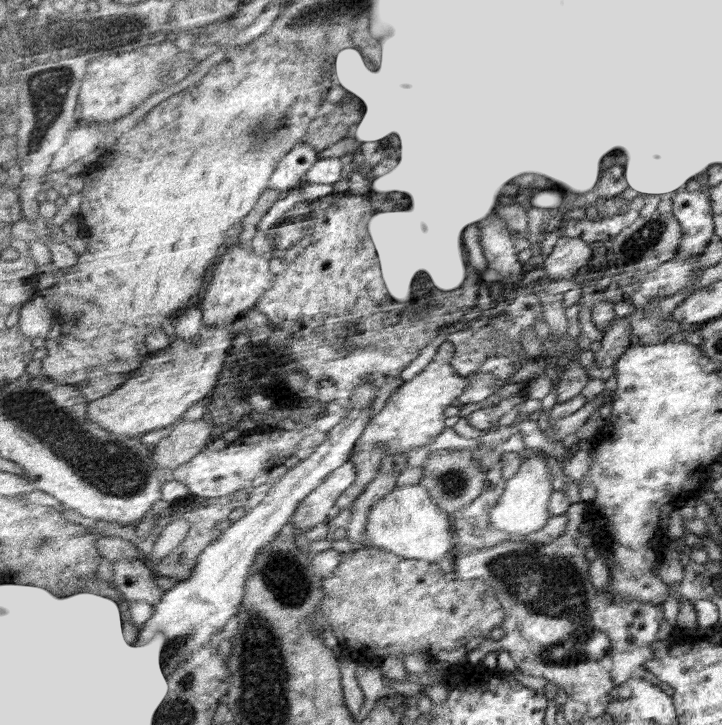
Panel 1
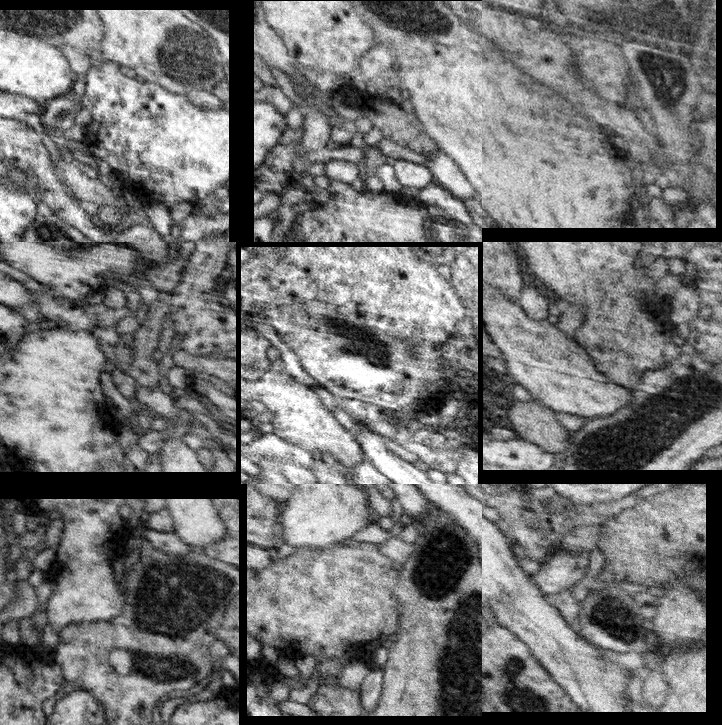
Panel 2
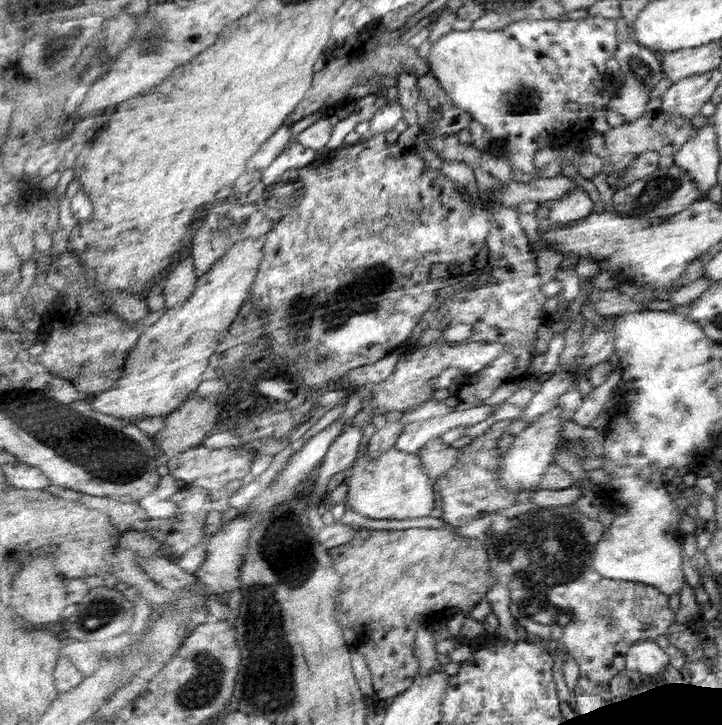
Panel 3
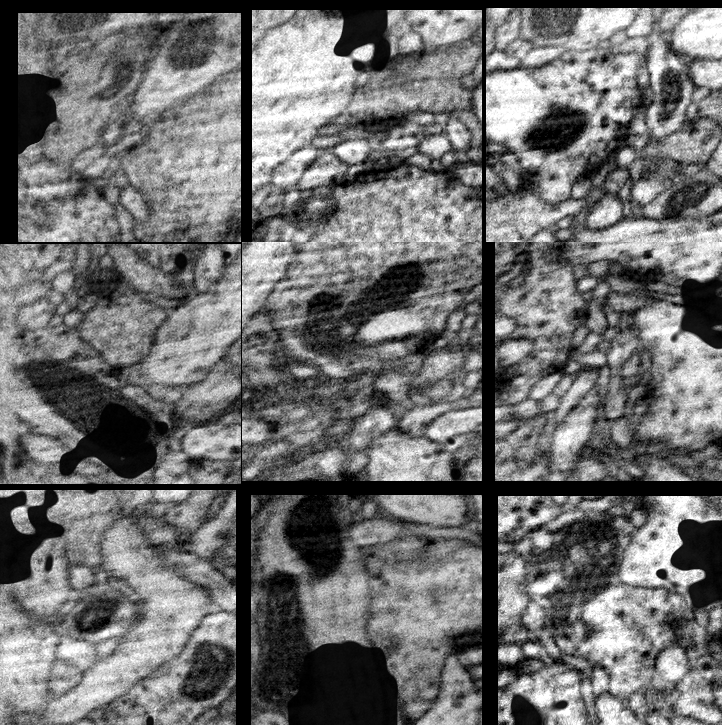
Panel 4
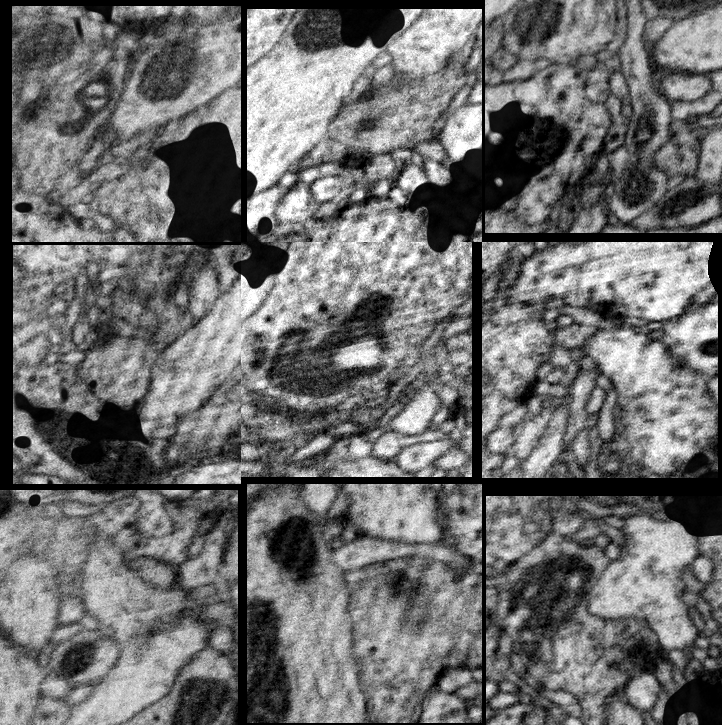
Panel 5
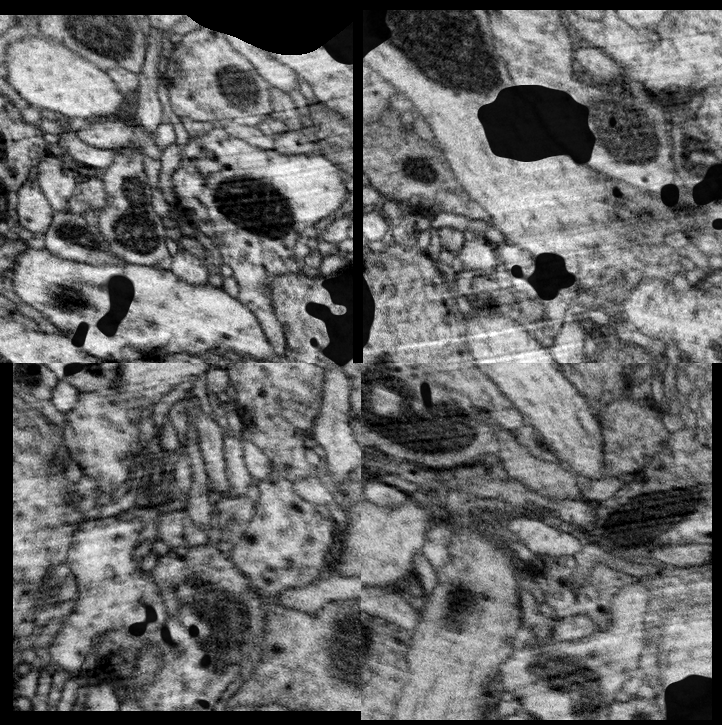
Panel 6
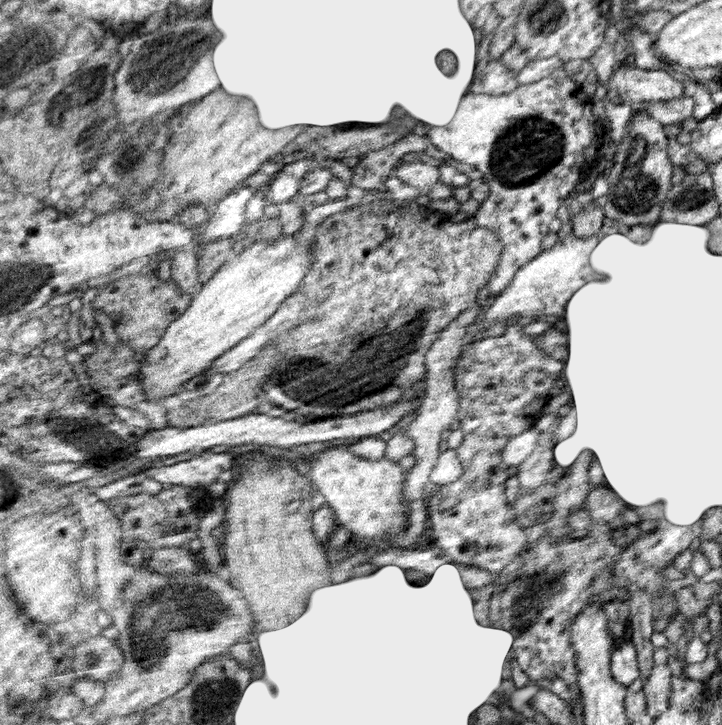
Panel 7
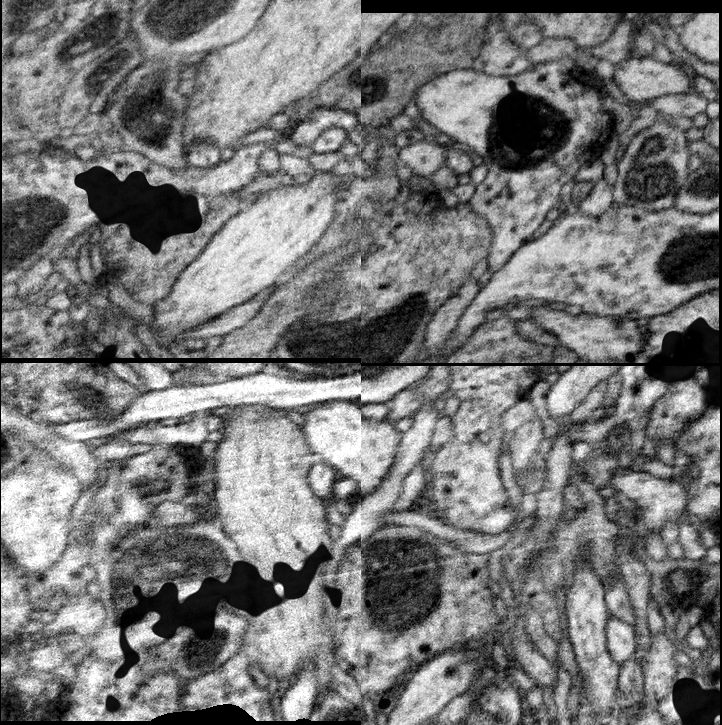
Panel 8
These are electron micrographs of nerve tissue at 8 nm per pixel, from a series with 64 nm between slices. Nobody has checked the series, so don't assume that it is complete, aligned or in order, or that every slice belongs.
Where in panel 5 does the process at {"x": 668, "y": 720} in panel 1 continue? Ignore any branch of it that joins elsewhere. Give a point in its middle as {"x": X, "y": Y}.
{"x": 642, "y": 691}

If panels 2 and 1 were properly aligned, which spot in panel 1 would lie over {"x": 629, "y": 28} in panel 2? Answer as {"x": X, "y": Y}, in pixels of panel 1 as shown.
{"x": 86, "y": 42}

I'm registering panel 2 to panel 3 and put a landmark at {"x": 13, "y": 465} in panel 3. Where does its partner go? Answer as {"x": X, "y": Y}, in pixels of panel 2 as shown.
{"x": 713, "y": 458}

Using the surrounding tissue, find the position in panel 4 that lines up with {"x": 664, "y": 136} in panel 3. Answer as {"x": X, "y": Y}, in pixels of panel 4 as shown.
{"x": 692, "y": 146}

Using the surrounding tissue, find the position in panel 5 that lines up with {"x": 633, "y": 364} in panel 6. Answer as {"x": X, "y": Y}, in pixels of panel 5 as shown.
{"x": 123, "y": 307}

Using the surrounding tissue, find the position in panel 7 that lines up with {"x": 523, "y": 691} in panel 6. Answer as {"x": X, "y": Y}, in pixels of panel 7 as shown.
{"x": 219, "y": 632}

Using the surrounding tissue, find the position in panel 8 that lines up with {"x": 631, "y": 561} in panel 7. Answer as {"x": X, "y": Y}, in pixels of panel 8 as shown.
{"x": 620, "y": 538}

